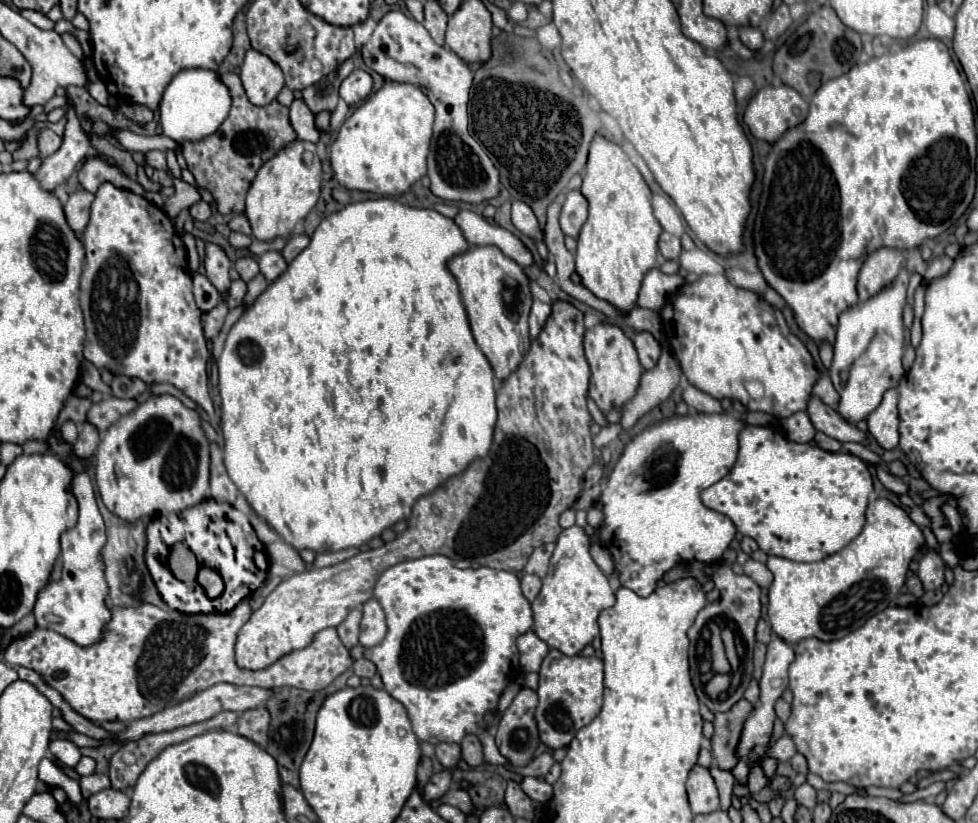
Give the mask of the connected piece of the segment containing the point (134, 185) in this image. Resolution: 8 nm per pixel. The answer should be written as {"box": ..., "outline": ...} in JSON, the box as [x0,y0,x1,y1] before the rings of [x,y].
{"box":[79,152,164,208],"outline":[[[93,152],[85,158],[81,170],[79,170],[79,182],[85,190],[89,192],[97,192],[97,188],[105,182],[113,184],[113,186],[119,186],[119,188],[125,188],[130,190],[137,195],[142,196],[149,202],[155,204],[157,207],[162,208],[164,206],[164,201],[160,193],[153,191],[146,191],[141,185],[136,181],[127,180],[121,170],[113,164],[107,164],[99,152]]]}

